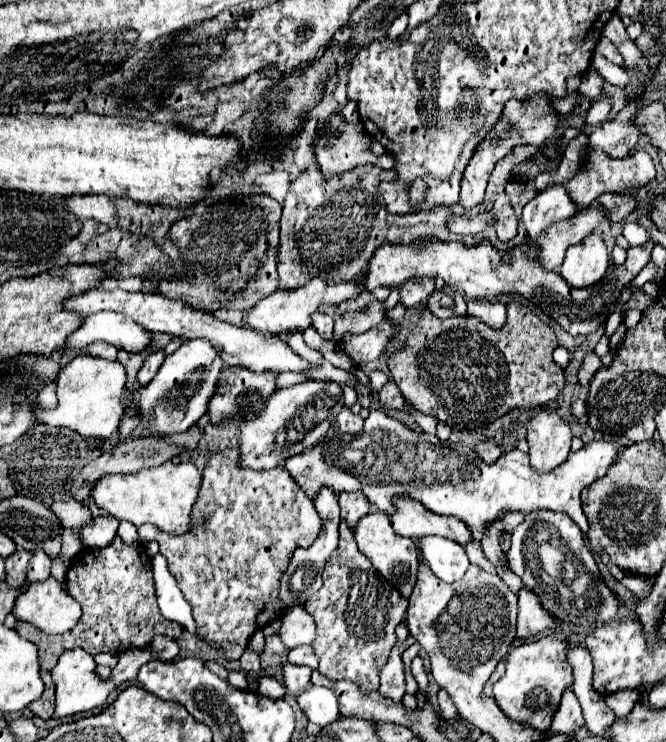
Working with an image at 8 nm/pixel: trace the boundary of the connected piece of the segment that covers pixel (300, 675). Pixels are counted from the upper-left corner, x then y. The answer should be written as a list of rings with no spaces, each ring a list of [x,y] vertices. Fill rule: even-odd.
[[[284,664],[284,686],[286,692],[292,696],[298,696],[306,690],[306,686],[310,684],[310,668],[308,666],[292,666],[292,664]]]

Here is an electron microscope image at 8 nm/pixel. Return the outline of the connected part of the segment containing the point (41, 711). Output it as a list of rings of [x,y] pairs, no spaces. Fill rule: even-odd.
[[[42,670],[40,674],[42,674],[42,680],[44,680],[44,684],[46,684],[46,690],[44,690],[42,698],[34,700],[28,708],[30,708],[36,716],[48,720],[48,718],[52,718],[52,714],[54,714],[54,688],[56,688],[56,686],[54,686],[52,674],[50,674],[48,670]]]

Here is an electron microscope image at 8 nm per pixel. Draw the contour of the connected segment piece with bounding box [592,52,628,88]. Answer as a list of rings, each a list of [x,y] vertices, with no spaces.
[[[594,54],[594,58],[592,58],[592,66],[596,68],[596,72],[604,78],[604,80],[608,80],[610,84],[616,84],[616,86],[620,86],[620,88],[624,88],[626,84],[628,84],[628,74],[626,74],[626,70],[622,70],[620,66],[616,66],[616,64],[612,64],[612,62],[608,62],[602,54]]]

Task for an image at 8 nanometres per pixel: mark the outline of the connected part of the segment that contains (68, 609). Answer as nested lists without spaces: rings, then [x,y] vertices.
[[[48,578],[34,582],[14,602],[12,614],[32,622],[46,634],[64,634],[80,620],[80,604],[66,592],[64,584]]]

